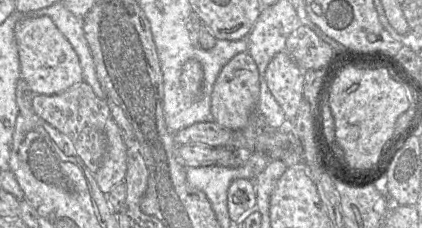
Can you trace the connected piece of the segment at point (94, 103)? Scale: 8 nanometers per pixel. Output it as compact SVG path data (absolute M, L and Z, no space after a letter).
M82 81L59 94L35 94L32 108L40 118L73 142L78 157L92 174L99 170L107 146L106 124L112 115L107 101L96 96L87 82Z

